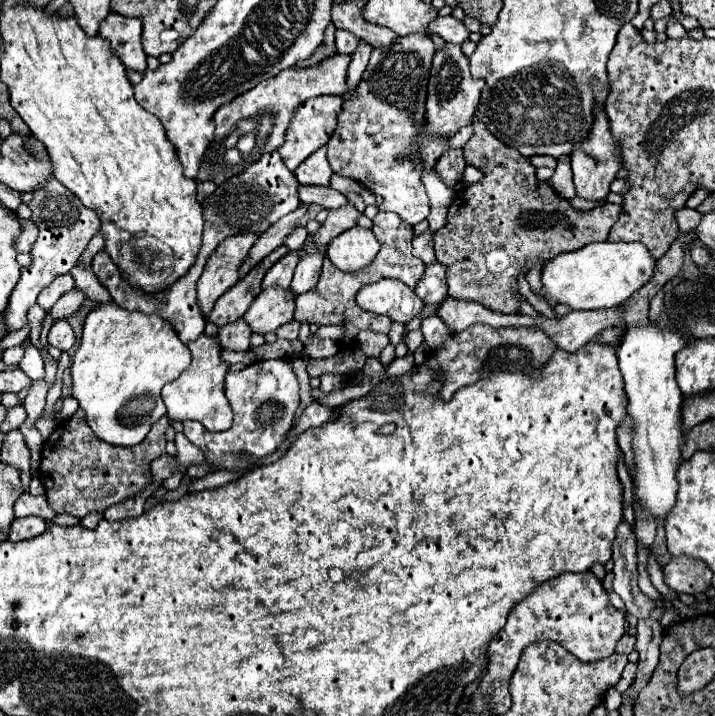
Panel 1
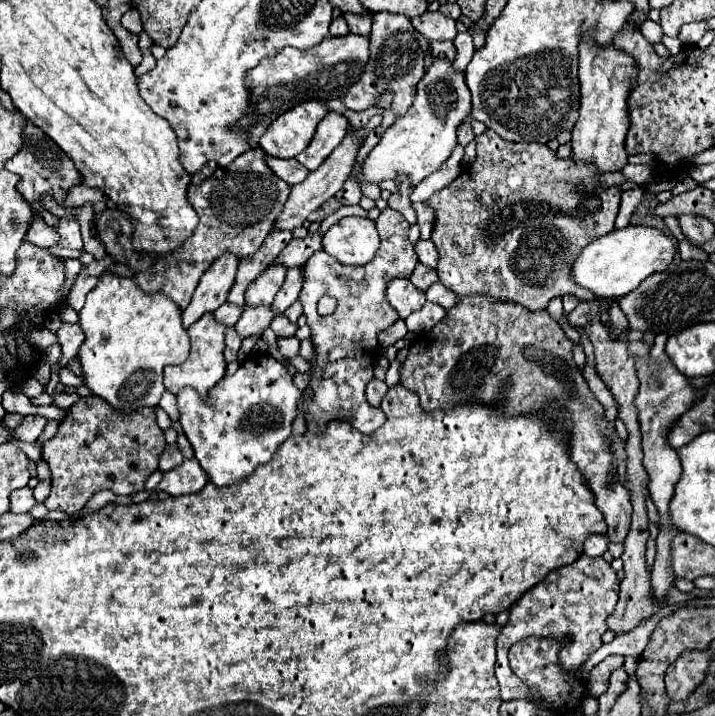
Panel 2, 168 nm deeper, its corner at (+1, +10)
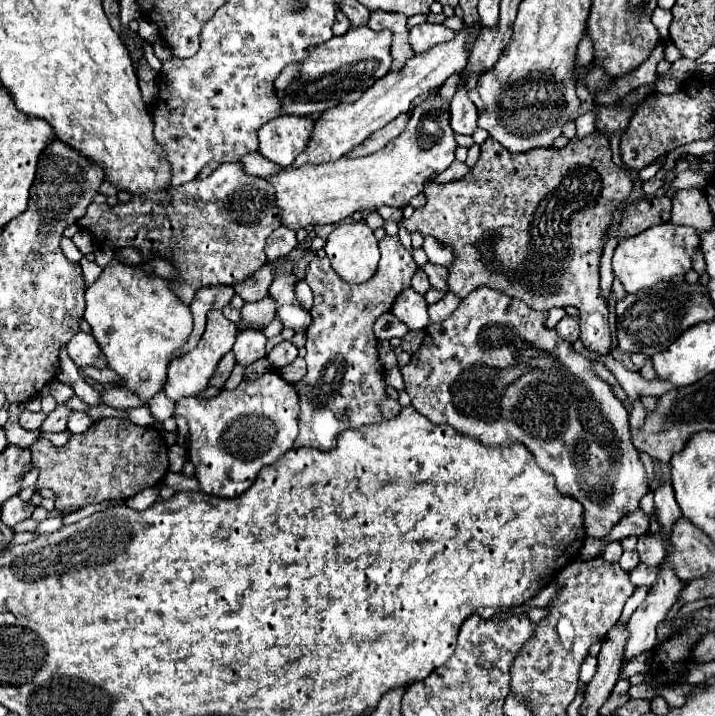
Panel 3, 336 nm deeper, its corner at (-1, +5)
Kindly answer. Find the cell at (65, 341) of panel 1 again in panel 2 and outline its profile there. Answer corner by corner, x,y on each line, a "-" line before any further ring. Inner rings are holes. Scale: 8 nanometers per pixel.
69,322
61,324
61,328
57,330
57,340
62,349
61,367
66,367
71,358
77,356
77,350
83,344
83,338
85,338
85,334
79,324
69,324

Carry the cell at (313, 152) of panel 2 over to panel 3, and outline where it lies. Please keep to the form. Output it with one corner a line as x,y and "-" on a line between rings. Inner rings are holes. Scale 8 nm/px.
471,23
463,25
461,31
455,31
455,37
447,43
435,45
429,51
415,55
407,59
407,63
399,71
389,71
385,77
377,79
363,95
359,101
349,103
349,105
337,105
329,111
325,111
313,125
313,133
309,139
309,145
301,155
295,159
295,167
301,167
303,163
327,163
327,161
337,161
343,155
347,155
353,147
361,145
371,133
379,131
387,123
391,123
397,115
405,113
411,109
411,101
419,95
429,93
431,89
441,87
447,77
453,73
461,73
467,65
469,59
469,43
471,39
477,39
481,31
481,23

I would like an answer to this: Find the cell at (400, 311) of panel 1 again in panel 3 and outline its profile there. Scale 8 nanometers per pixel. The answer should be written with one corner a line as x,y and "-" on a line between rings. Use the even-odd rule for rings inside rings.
411,287
401,291
397,301
391,307
391,313
409,327
409,331
419,331
429,325
427,303
421,295
417,295

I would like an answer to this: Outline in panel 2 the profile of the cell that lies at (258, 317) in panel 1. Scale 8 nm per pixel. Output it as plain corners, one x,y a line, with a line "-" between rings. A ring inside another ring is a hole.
261,304
261,306
245,306
239,322
235,324
235,328
241,334
241,338
263,334
263,330
269,328
269,324
271,324
273,318
275,318
273,308
267,306
267,304

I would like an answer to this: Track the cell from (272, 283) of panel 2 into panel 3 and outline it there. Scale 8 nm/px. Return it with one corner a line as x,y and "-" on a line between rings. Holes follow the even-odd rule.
265,297
257,303
245,303
241,309
239,331
249,329
249,327
257,327
257,329
267,327
273,321
273,307
275,307
275,303
269,297

